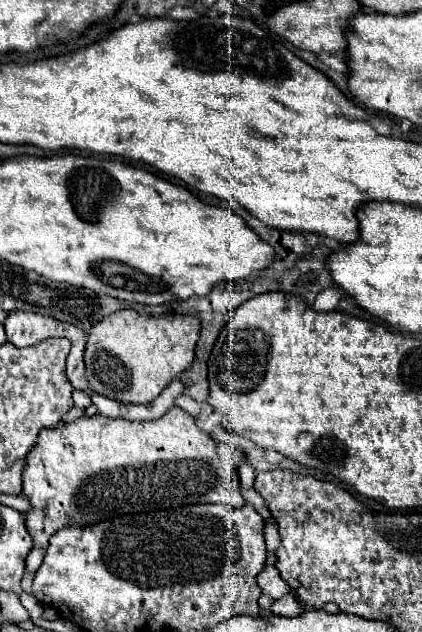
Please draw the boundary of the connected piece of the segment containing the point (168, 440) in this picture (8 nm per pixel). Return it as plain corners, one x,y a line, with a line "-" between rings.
172,407
170,413
156,421
110,419
96,413
92,417
80,417
74,423
60,423
54,429
44,429
36,449
28,455
22,473
22,493
32,503
32,509
24,515
28,533
34,539
32,553
26,557
26,571
30,573
38,571
42,565
48,539
70,523
90,525
122,513
184,507
192,503
222,503
230,507
242,507
246,503
240,493
238,471
236,481
230,481
226,471
222,471
222,461
214,439
202,431
196,425
196,419
180,407

